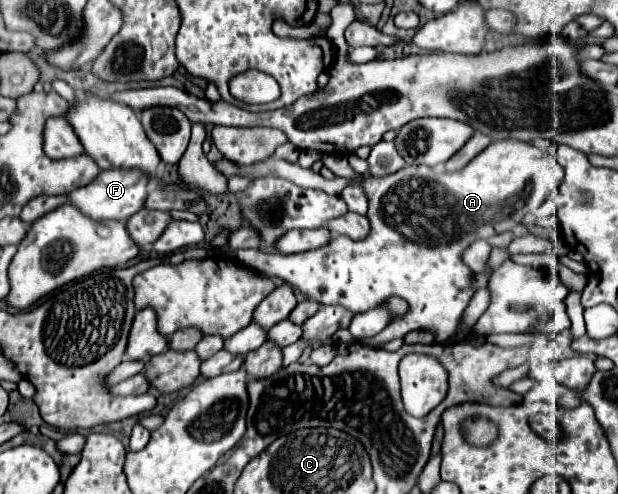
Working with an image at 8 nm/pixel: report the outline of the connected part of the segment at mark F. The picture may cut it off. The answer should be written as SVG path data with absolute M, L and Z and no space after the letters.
M101 170L99 176L75 192L67 194L67 202L75 204L91 220L127 220L143 208L147 198L149 176L139 170Z

